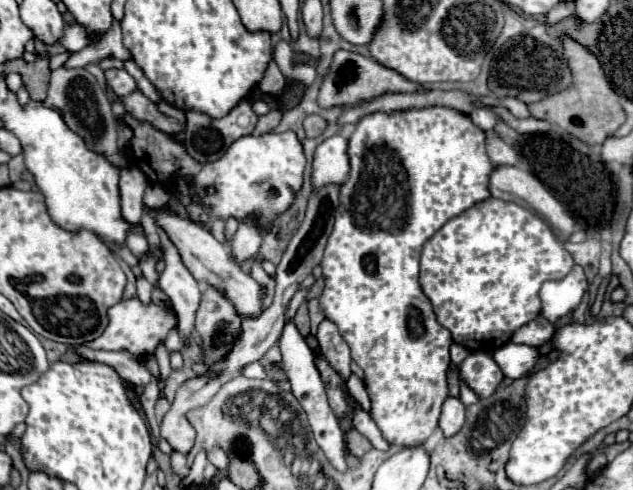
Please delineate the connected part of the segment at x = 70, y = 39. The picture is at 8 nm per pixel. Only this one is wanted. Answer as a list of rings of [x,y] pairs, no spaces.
[[[73,23],[73,25],[65,25],[65,31],[63,31],[63,37],[59,39],[59,43],[61,43],[65,49],[77,53],[77,51],[81,51],[83,47],[87,47],[87,45],[91,43],[91,39],[89,39],[87,29],[85,29],[81,23]]]

